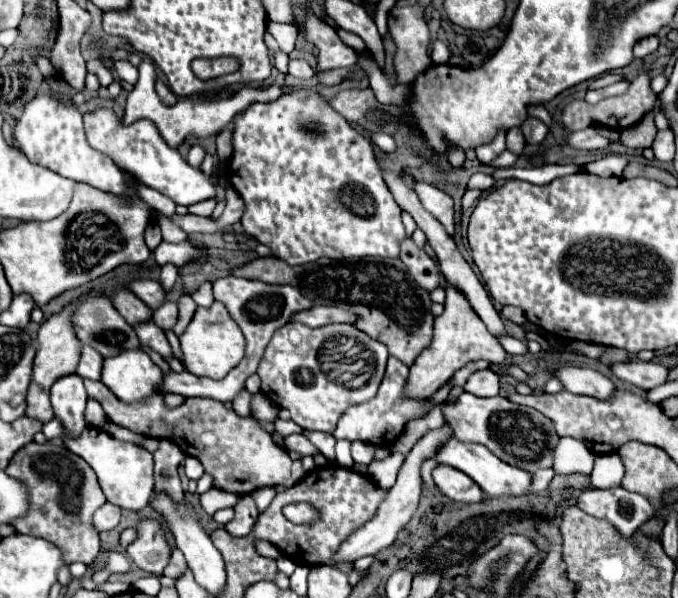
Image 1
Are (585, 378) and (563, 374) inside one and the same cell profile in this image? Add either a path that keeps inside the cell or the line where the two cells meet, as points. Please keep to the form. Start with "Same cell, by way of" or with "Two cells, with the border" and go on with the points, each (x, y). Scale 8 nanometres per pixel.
Same cell, by way of (574, 377)

